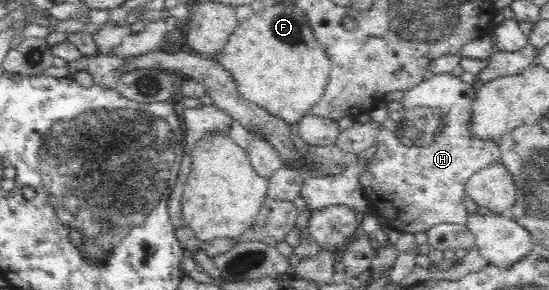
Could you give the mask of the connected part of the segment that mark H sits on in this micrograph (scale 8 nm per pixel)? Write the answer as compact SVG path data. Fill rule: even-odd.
M450 73L435 75L404 92L401 110L389 112L383 128L375 135L377 150L360 183L375 214L383 216L398 232L420 233L440 222L467 223L468 209L464 206L467 181L482 167L501 161L499 141L476 137L472 131L476 96L476 88L462 81L460 76L454 77Z

